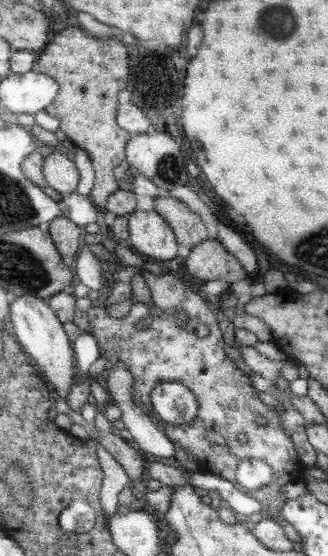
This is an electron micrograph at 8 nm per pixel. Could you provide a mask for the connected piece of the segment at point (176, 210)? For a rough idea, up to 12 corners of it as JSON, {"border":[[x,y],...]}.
{"border":[[172,196],[153,209],[194,249],[208,238],[202,217]]}

